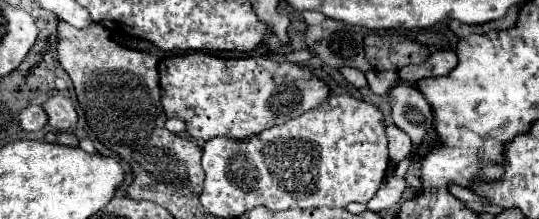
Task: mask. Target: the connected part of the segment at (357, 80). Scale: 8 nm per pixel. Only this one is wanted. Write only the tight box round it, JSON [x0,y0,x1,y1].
[339,67,367,88]

